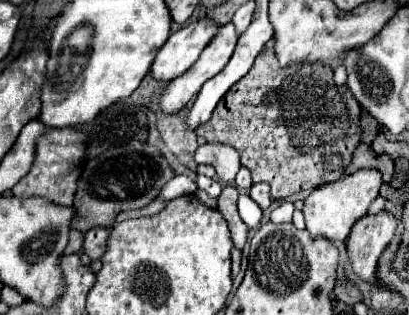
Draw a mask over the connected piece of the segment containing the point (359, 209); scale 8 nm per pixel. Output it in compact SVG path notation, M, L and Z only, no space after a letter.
M364 169L342 177L340 181L314 189L304 199L304 209L302 209L306 217L306 231L312 237L322 237L328 241L346 241L350 235L350 229L354 227L354 221L364 217L368 213L370 203L378 197L380 185L382 185L382 175L378 171Z

